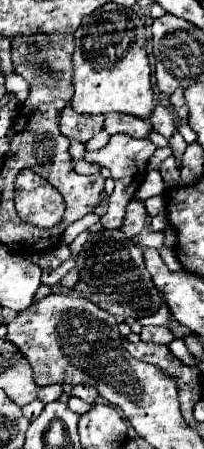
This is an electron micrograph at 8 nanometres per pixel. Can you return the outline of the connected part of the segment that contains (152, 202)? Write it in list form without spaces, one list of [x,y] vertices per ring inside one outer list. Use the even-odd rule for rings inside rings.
[[[156,195],[156,197],[150,197],[148,201],[144,201],[144,205],[146,205],[148,213],[154,217],[154,215],[158,215],[160,211],[164,211],[166,199],[164,199],[164,195]]]

